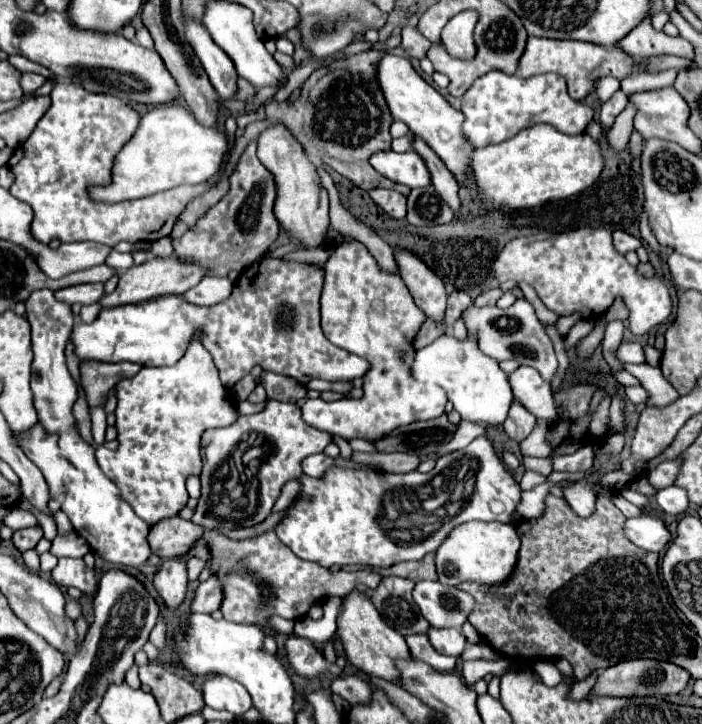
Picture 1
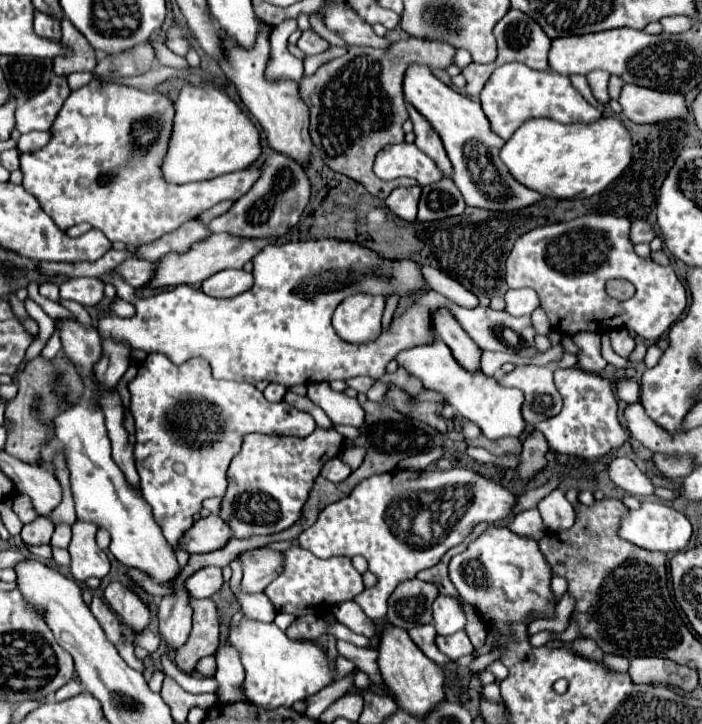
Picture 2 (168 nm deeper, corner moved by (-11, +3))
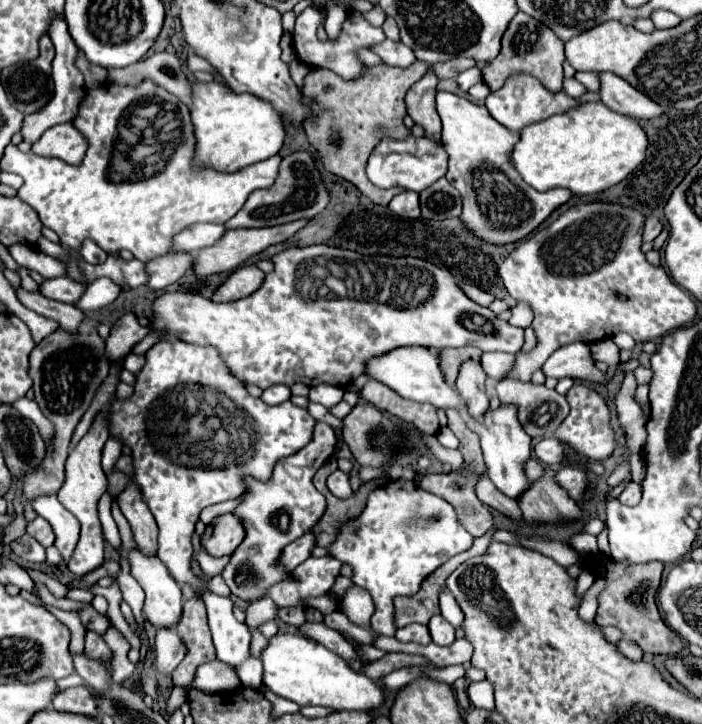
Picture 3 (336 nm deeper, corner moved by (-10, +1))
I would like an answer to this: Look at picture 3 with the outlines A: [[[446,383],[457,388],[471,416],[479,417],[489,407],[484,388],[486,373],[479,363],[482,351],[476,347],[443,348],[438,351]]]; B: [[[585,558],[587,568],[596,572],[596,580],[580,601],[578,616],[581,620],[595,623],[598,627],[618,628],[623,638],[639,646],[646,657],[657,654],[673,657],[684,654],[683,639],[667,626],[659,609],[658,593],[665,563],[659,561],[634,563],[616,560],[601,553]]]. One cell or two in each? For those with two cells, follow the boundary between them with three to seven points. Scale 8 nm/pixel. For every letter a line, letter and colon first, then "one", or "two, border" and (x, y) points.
A: two, border (478, 361), (469, 358), (465, 359), (458, 366), (454, 377), (455, 385)
B: two, border (596, 578), (599, 577), (603, 581), (603, 588), (597, 596), (594, 622)

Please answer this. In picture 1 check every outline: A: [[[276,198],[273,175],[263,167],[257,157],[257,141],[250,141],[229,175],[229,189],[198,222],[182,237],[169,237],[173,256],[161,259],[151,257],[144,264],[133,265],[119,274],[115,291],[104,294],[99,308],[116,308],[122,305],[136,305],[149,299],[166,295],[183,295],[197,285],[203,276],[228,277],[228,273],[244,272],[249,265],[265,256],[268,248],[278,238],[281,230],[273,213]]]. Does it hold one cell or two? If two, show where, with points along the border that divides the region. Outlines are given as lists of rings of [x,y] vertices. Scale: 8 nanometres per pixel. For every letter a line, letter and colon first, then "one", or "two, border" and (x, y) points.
A: two, border (173, 256), (180, 261), (198, 265), (205, 275)

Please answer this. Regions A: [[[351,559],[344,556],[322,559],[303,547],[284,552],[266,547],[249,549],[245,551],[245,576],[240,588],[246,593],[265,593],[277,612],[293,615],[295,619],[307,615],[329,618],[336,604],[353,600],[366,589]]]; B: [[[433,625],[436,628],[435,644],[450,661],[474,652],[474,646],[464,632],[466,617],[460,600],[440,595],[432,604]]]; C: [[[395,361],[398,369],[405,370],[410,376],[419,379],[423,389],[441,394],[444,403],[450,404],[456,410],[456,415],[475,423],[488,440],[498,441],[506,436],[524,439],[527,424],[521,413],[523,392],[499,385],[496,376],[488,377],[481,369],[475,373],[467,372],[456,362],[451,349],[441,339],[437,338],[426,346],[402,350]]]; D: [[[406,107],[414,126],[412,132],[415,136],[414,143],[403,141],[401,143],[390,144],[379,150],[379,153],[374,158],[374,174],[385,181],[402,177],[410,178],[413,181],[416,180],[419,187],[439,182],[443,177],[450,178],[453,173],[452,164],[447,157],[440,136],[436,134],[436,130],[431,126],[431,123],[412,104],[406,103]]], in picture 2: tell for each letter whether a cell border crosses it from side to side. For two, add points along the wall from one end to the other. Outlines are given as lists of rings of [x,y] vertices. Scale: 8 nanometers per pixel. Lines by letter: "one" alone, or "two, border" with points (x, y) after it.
A: two, border (284, 552), (282, 572), (264, 588), (264, 592)
B: two, border (463, 630), (461, 629), (451, 635), (436, 635)
C: one
D: two, border (414, 142), (436, 163), (444, 176)

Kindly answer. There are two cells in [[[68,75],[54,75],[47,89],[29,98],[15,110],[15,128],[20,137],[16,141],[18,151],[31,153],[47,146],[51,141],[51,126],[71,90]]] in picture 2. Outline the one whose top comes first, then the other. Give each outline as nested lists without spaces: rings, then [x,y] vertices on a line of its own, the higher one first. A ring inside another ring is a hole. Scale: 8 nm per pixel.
[[[54,75],[46,90],[18,105],[15,110],[15,128],[20,135],[32,131],[50,131],[66,98],[72,92],[67,77]]]
[[[32,131],[28,134],[20,135],[16,141],[16,148],[24,153],[35,152],[47,146],[51,138],[50,131]]]

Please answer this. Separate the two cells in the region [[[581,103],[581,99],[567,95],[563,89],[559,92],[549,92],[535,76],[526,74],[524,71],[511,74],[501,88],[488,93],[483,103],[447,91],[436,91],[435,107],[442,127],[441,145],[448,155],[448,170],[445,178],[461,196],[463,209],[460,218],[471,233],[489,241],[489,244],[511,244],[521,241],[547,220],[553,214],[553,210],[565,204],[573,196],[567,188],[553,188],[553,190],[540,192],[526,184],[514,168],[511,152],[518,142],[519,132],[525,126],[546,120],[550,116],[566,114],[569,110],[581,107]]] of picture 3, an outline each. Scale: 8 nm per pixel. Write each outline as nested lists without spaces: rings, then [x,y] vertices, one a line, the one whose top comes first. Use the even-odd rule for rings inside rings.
[[[524,71],[511,74],[505,80],[504,85],[498,90],[488,93],[488,97],[483,102],[487,112],[496,122],[516,133],[534,122],[546,120],[557,114],[566,114],[569,110],[581,107],[581,103],[581,99],[567,95],[563,89],[559,92],[549,92],[535,76],[526,74]]]
[[[437,90],[435,107],[442,127],[441,145],[448,155],[445,178],[458,190],[463,202],[460,218],[474,235],[489,241],[489,244],[521,241],[573,196],[567,188],[536,191],[522,180],[511,159],[520,133],[502,127],[490,116],[483,103]]]

